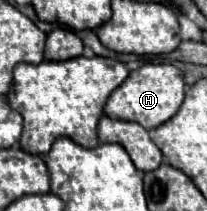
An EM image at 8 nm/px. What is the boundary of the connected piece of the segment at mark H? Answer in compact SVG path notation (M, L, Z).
M146 63L140 69L130 71L128 79L112 91L112 95L106 101L104 113L112 119L136 121L148 131L156 129L158 125L172 119L176 115L176 111L180 109L180 105L184 101L184 85L186 85L184 77L182 77L180 69L176 69L174 65L170 65L170 63L166 63L166 65Z

